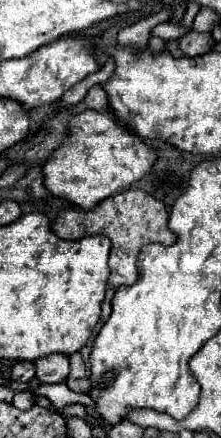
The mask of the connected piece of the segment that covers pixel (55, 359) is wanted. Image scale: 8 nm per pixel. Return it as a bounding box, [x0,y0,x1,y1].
[35,354,69,384]

